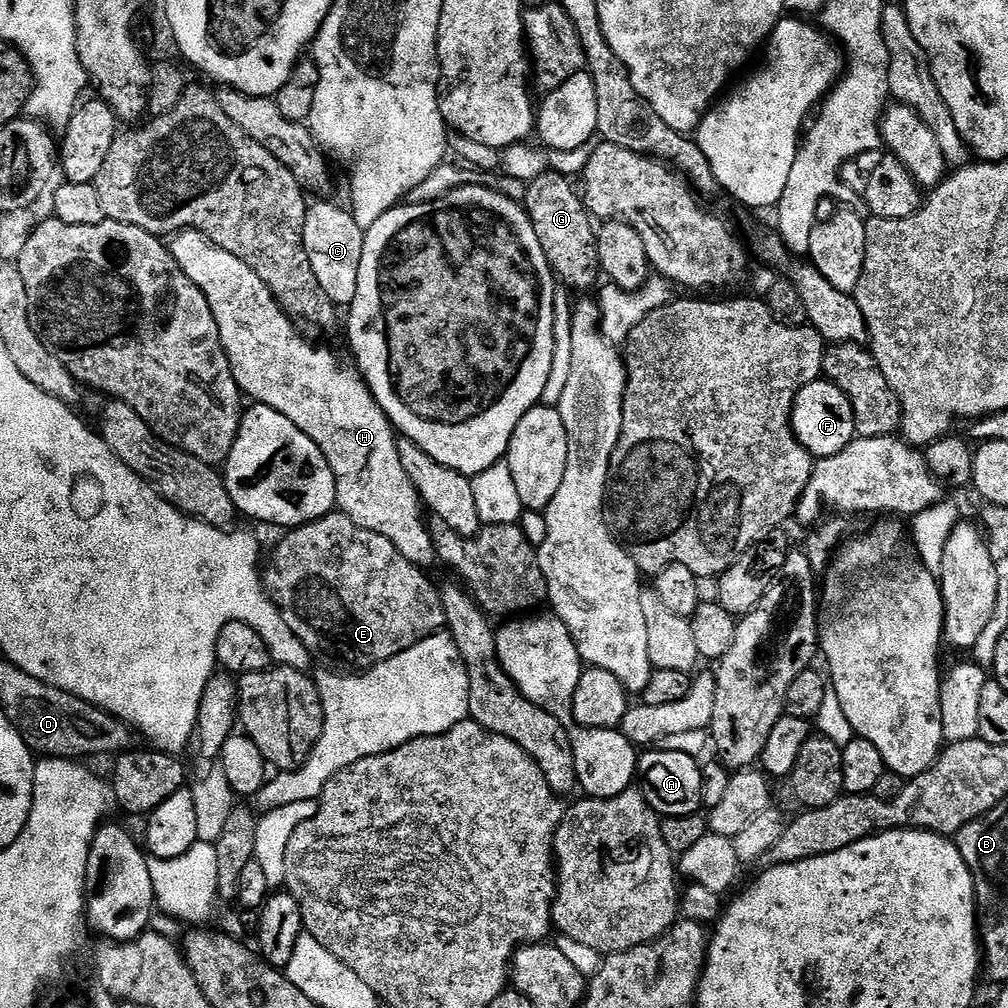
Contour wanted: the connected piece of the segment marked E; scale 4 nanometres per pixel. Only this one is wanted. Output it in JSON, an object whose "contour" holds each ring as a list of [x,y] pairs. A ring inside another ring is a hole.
{"contour":[[[339,510],[285,531],[283,535],[280,545],[272,552],[268,569],[265,572],[263,569],[262,584],[268,597],[278,606],[286,626],[294,630],[313,657],[320,659],[321,656],[332,663],[329,665],[344,670],[367,670],[402,654],[419,640],[425,640],[445,627],[437,585],[432,585],[424,577],[427,575],[410,563],[390,538],[359,528]]]}

